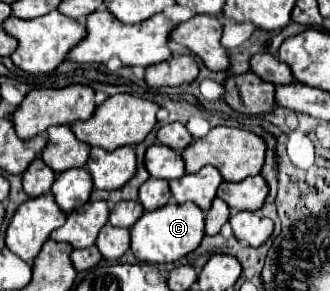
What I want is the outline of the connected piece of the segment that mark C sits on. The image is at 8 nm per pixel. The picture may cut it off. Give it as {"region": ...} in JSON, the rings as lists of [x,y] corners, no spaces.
{"region":[[[174,204],[144,212],[142,218],[130,230],[130,250],[140,262],[162,264],[162,262],[178,262],[186,254],[194,252],[204,238],[204,212],[196,204]]]}

